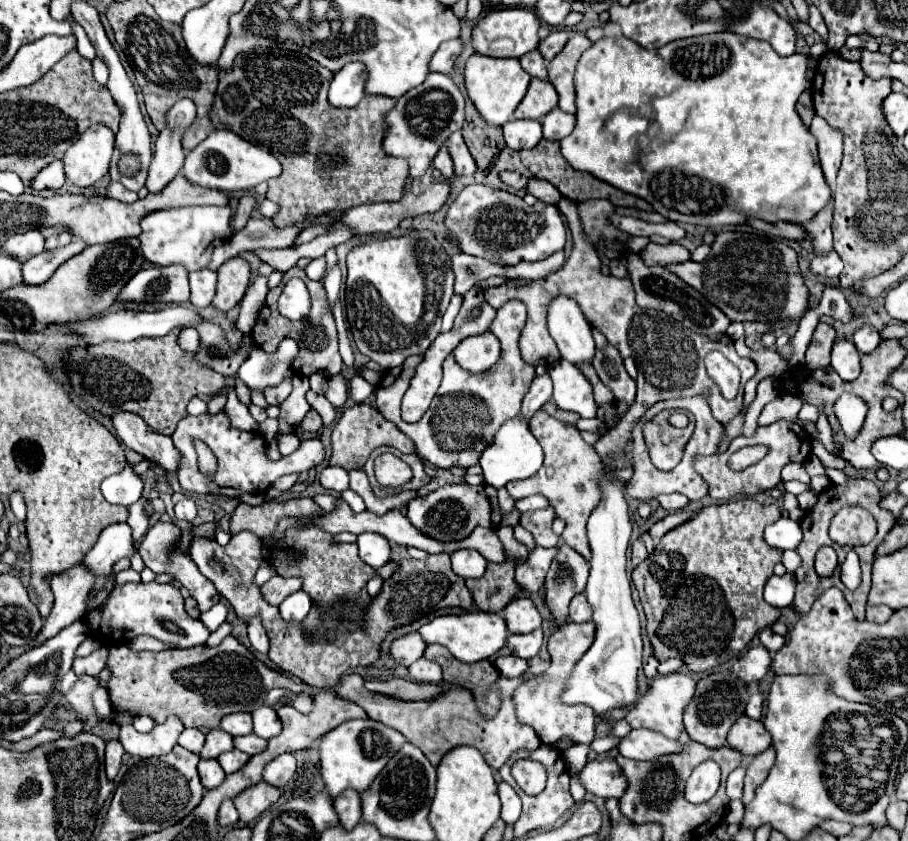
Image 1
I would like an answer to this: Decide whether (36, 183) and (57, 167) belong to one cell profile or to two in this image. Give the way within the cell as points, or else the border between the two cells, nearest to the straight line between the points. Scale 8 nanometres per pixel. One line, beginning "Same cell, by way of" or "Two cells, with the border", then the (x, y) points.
Same cell, by way of (46, 178)

